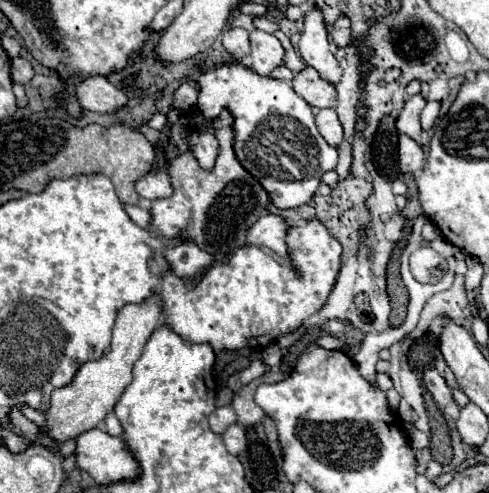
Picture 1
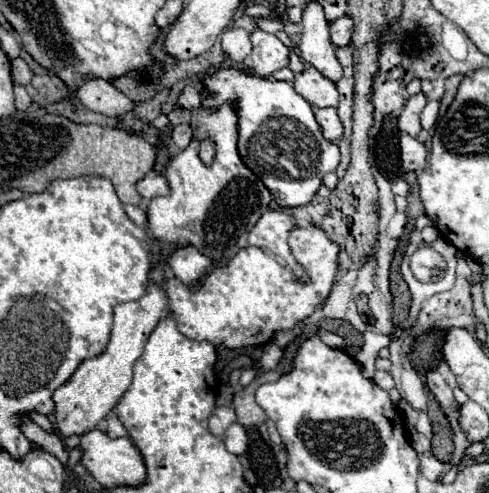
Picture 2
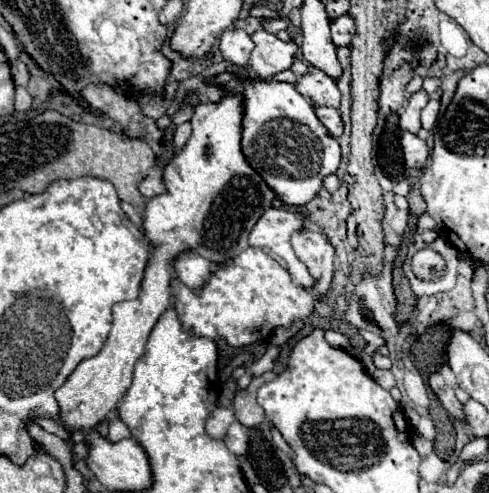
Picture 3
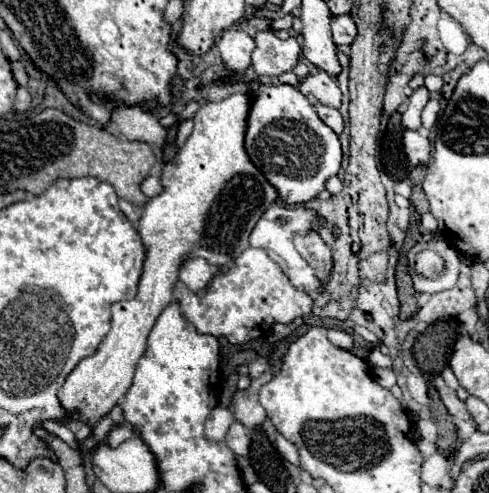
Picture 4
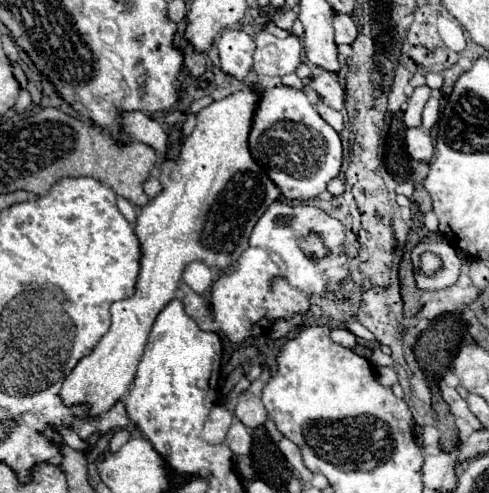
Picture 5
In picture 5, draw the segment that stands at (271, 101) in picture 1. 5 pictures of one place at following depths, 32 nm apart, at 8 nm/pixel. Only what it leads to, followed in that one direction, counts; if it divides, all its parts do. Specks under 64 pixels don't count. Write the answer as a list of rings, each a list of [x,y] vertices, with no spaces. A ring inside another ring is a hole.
[[[278,86],[262,92],[260,108],[250,132],[250,152],[264,162],[268,176],[290,200],[310,200],[322,194],[342,166],[342,142],[338,132],[322,120],[304,92]]]

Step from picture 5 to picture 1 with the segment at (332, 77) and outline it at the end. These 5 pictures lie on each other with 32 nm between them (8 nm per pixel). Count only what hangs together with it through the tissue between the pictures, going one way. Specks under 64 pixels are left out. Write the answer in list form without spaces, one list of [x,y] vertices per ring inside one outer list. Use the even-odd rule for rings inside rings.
[[[306,66],[302,72],[298,72],[292,80],[292,88],[310,104],[316,108],[328,108],[336,106],[336,88],[328,80],[320,78],[320,74]]]

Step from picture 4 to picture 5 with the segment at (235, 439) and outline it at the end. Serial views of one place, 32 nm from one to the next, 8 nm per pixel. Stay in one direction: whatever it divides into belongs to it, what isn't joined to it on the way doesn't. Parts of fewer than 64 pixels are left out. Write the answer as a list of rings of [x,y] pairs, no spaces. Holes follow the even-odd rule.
[[[234,420],[234,424],[228,430],[226,436],[226,444],[230,446],[230,450],[238,456],[248,456],[250,454],[250,444],[252,444],[252,434],[250,428],[246,428],[242,422]]]

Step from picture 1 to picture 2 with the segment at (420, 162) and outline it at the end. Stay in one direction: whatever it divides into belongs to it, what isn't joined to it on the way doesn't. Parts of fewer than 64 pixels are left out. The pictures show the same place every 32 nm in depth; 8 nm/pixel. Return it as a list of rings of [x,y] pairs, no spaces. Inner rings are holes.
[[[402,134],[400,136],[400,154],[402,154],[402,168],[404,170],[422,170],[426,166],[428,150],[424,142]]]

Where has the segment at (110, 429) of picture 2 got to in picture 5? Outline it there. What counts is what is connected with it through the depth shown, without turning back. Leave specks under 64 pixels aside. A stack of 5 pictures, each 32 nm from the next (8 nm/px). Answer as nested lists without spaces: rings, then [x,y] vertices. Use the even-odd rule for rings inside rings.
[[[114,430],[110,436],[110,452],[118,452],[126,442],[130,440],[130,432],[128,430]]]

